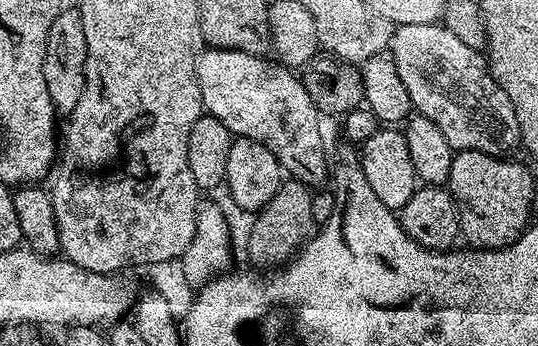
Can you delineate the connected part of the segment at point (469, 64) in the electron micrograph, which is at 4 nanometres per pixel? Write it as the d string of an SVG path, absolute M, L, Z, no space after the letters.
M399 24L391 31L388 51L396 62L404 90L408 90L413 111L428 118L428 122L436 122L448 146L452 146L455 152L476 150L489 156L506 158L513 153L510 151L514 147L519 147L522 135L520 122L516 122L516 110L512 110L508 94L504 94L502 87L494 81L487 57L482 52L472 50L472 46L467 46L465 42L460 42L460 38L456 38L456 34L452 34L445 24Z

